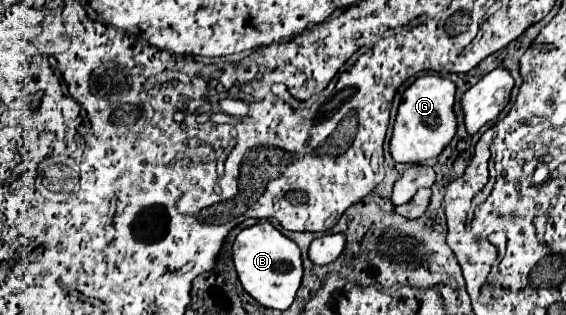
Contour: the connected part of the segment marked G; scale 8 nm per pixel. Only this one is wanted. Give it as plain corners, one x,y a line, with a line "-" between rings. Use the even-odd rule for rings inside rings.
421,75
405,91
397,117
393,123
393,133
389,141
389,151
395,163
423,163
437,157
455,135
455,83
439,75

